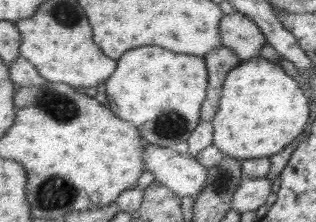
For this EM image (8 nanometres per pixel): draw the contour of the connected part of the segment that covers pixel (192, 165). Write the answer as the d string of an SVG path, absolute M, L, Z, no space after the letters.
M155 144L144 147L145 169L180 197L195 198L207 180L207 167L197 158Z

